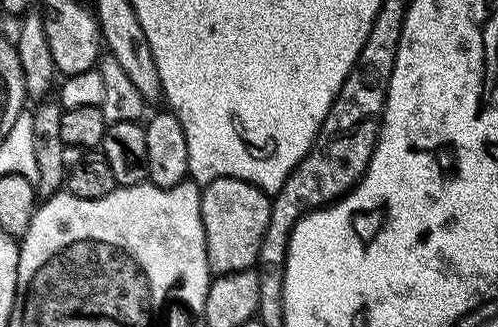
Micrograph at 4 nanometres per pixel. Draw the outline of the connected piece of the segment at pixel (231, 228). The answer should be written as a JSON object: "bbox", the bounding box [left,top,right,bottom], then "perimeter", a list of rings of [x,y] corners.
{"bbox":[201,177,271,275],"perimeter":[[[220,177],[201,188],[202,224],[208,265],[214,275],[249,271],[258,262],[260,245],[270,220],[271,196],[243,179]]]}

